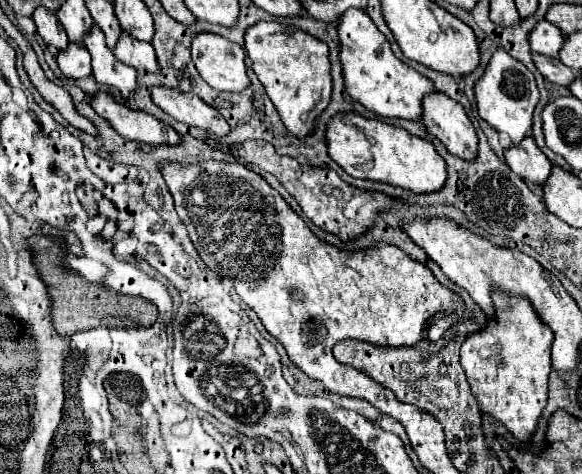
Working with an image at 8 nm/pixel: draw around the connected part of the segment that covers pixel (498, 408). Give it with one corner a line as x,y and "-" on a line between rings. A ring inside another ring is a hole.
495,291
495,321
465,339
461,365
479,403
479,411
499,421
515,439
527,443
535,431
541,411
547,405
547,377
551,373
553,333
539,321
527,299
503,297

